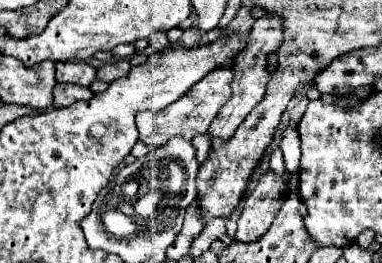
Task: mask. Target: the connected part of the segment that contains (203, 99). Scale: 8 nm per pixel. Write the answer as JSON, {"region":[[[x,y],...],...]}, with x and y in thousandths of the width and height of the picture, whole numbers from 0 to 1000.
{"region":[[[568,262],[568,270],[558,270],[558,285],[537,285],[537,300],[526,300],[526,316],[505,323],[505,346],[495,346],[490,361],[479,361],[442,407],[421,414],[411,430],[395,430],[395,422],[359,430],[359,483],[369,498],[369,536],[380,536],[395,567],[406,567],[406,559],[442,544],[442,529],[453,529],[463,513],[479,513],[479,529],[500,536],[516,506],[537,506],[547,468],[573,430],[573,414],[605,369],[605,331],[599,331],[605,300],[610,300],[605,262]]]}

